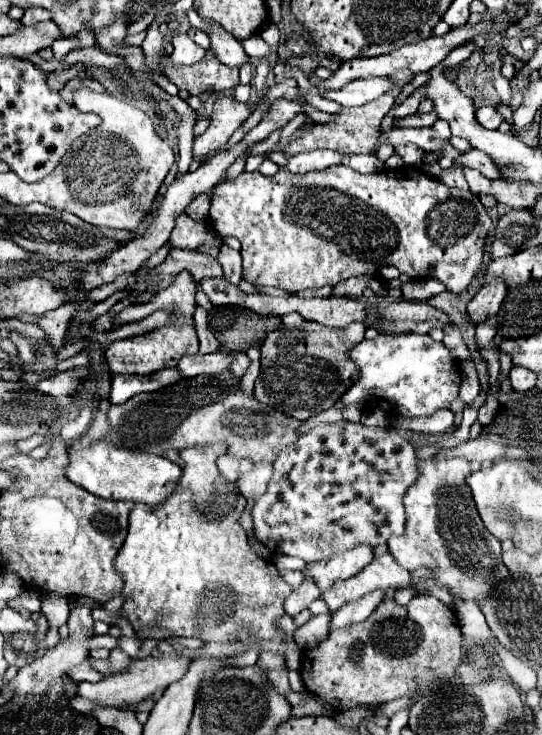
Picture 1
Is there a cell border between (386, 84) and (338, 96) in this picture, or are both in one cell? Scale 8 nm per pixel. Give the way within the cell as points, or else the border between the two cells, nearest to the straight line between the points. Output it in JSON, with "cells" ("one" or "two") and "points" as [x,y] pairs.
{"cells":"one","points":[[361,87]]}

